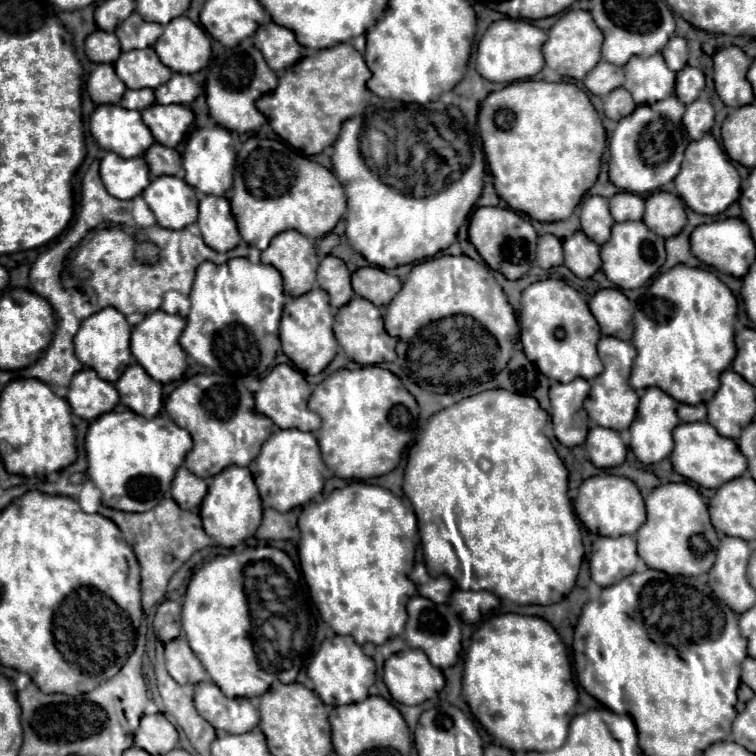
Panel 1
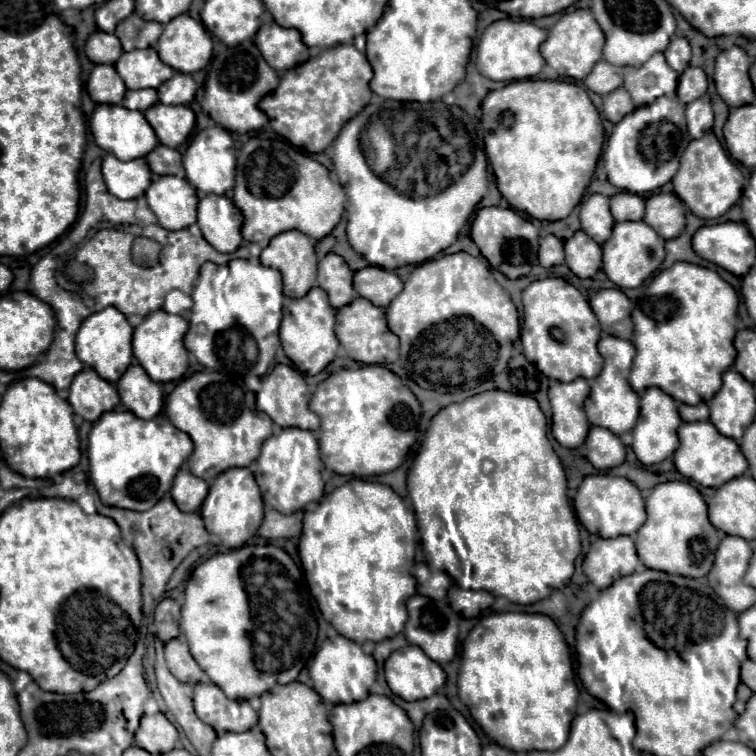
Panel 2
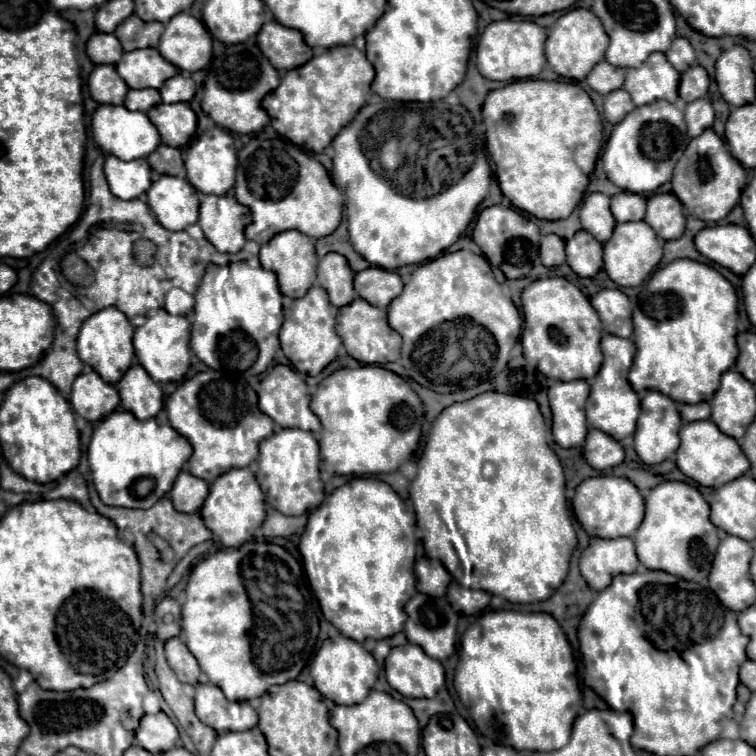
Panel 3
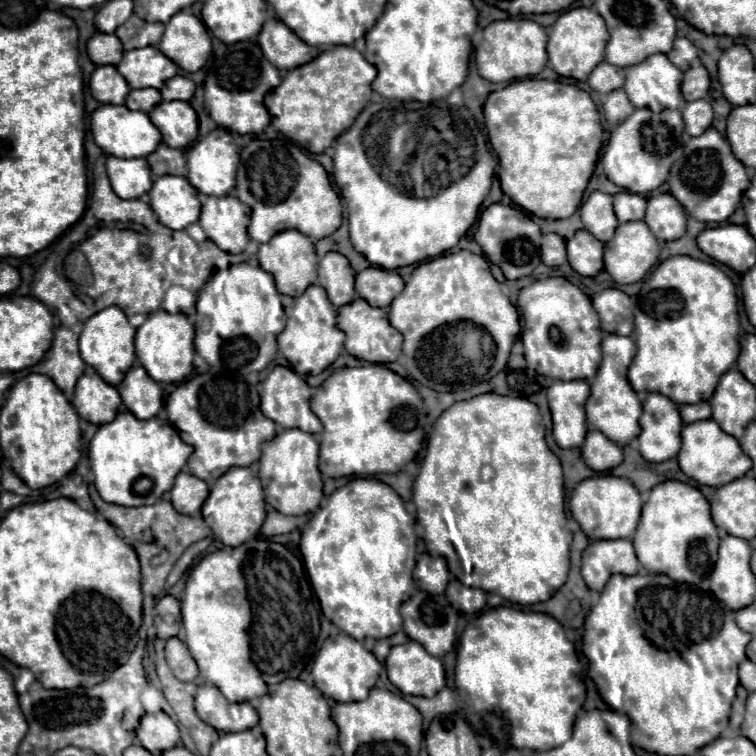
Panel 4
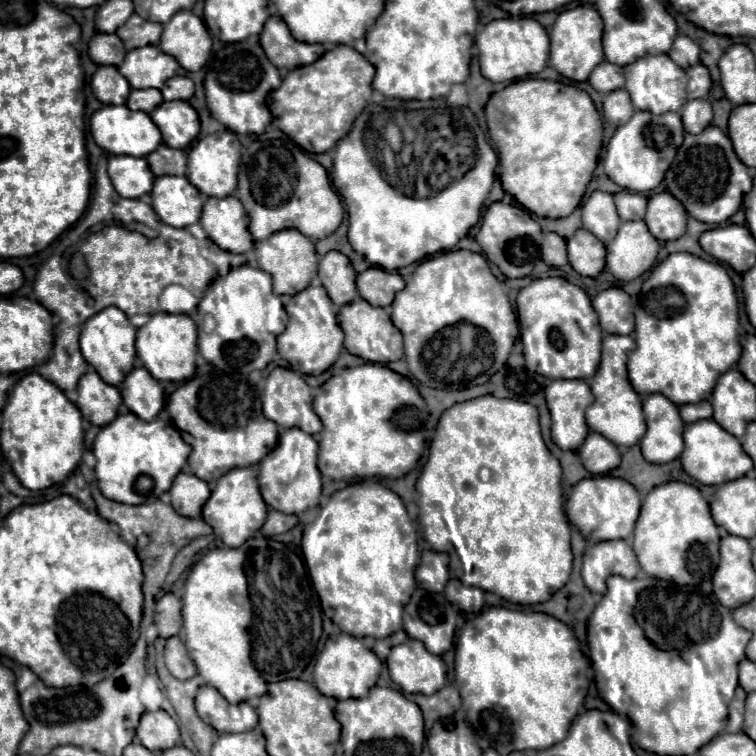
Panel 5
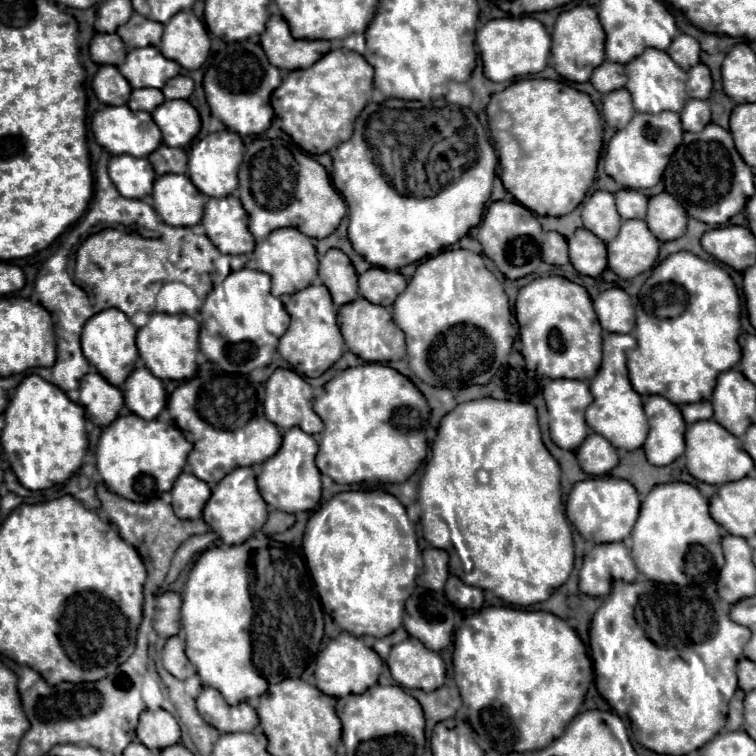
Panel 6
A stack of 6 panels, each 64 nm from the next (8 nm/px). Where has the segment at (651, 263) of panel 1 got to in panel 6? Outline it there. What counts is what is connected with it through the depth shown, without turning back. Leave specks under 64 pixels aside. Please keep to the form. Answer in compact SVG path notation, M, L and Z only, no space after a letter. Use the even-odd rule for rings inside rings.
M624 220L618 236L608 242L608 268L620 278L632 280L654 266L658 246L644 220Z

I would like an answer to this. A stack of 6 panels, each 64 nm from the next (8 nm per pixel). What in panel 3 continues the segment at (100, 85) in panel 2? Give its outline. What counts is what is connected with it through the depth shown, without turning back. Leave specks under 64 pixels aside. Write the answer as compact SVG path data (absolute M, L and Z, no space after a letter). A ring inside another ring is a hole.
M94 66L88 78L88 90L98 104L122 104L128 86L114 66Z

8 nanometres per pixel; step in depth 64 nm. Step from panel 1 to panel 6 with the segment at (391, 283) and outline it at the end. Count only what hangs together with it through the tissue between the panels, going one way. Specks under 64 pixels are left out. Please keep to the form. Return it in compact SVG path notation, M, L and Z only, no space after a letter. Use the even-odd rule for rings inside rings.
M370 268L358 278L360 296L372 304L390 306L396 296L406 288L406 280L400 272L390 272L384 268Z

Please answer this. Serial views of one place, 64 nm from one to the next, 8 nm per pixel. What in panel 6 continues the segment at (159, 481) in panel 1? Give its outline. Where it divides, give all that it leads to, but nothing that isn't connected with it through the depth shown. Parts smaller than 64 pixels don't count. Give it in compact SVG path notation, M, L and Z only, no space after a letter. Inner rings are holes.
M136 414L120 416L102 430L96 446L96 468L104 486L132 502L150 502L162 492L168 492L182 472L192 444L182 436L174 424L160 420L142 420Z

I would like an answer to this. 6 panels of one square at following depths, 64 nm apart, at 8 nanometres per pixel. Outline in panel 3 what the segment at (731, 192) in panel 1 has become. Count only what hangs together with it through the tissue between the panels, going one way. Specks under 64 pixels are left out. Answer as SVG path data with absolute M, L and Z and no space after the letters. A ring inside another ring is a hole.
M712 128L704 130L698 138L690 140L672 176L672 192L676 194L676 198L686 206L686 210L692 216L704 222L722 220L738 204L744 184L746 184L746 172L742 164L732 158L730 150L716 136Z

